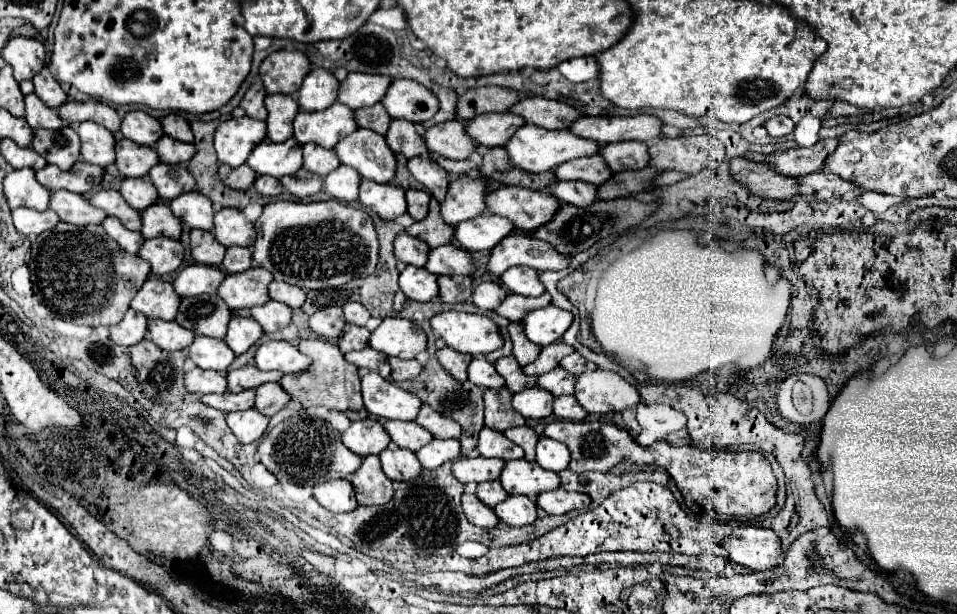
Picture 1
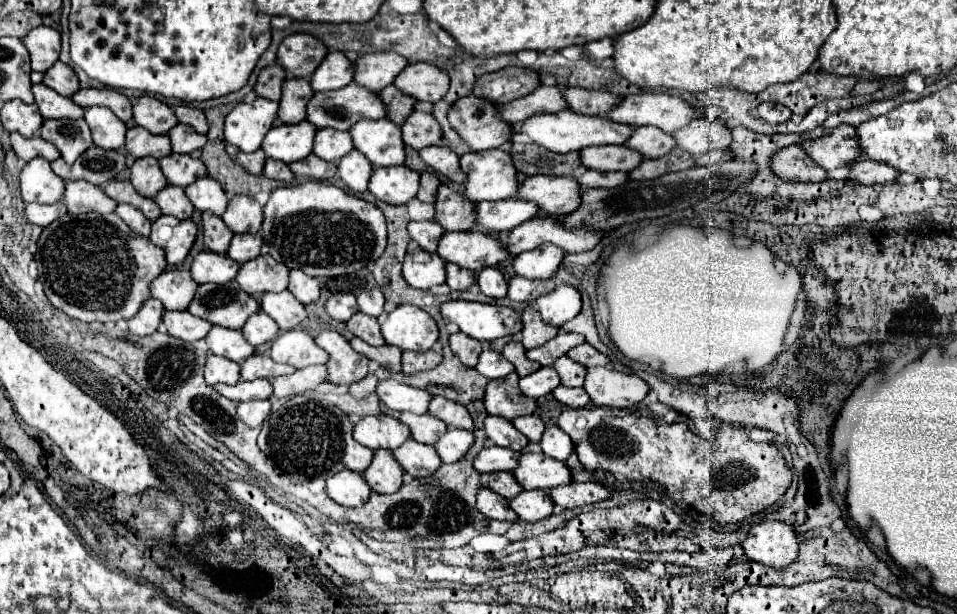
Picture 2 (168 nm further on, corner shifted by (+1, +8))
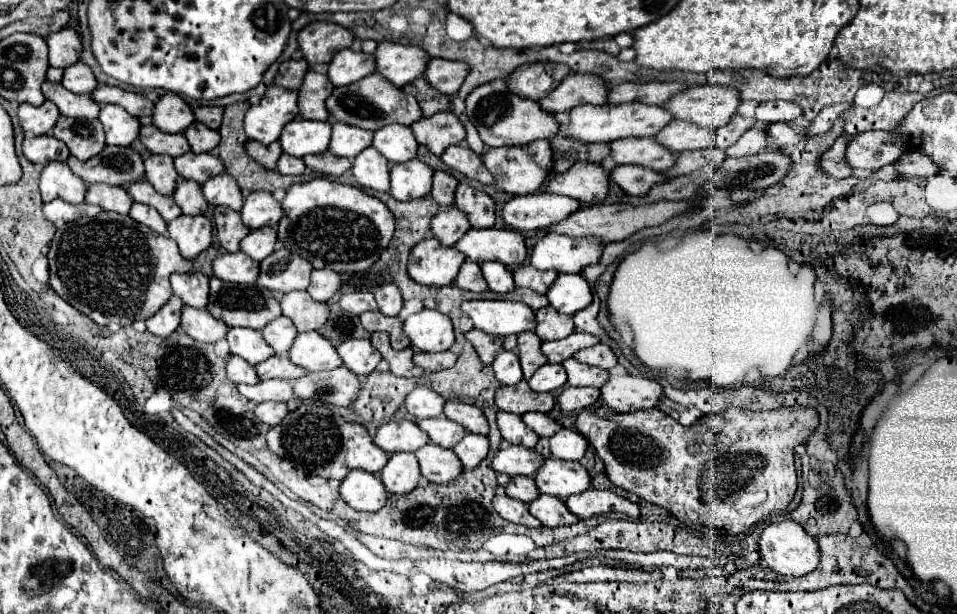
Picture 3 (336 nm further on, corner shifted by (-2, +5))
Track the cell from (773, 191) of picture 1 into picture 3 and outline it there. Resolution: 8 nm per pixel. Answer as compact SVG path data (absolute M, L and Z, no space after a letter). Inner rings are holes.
M841 135L833 147L829 151L825 151L821 155L821 167L825 173L829 173L835 179L845 179L853 175L853 169L849 167L849 163L845 163L845 147L849 143L847 135Z

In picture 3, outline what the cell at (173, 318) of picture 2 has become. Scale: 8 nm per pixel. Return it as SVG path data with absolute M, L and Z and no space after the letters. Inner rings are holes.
M185 307L183 309L183 317L181 317L181 329L191 335L197 341L203 343L215 343L225 339L229 327L225 323L221 323L219 319L213 319L213 315L209 315L209 311L205 309L193 309L193 307Z

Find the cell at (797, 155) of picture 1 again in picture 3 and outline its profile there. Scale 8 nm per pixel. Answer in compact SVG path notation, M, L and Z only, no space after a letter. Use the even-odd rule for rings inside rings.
M867 131L849 141L847 161L853 169L877 171L895 163L905 153L901 147L901 135L895 131Z

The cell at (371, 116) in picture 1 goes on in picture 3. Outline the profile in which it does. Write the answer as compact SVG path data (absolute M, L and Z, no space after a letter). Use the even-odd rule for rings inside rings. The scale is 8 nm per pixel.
M415 79L413 85L409 83L403 89L409 91L409 93L413 91L413 95L419 101L425 117L429 117L433 113L439 113L439 111L451 107L451 97L445 95L445 93L441 93L441 91L437 91L437 89L433 89L425 79Z

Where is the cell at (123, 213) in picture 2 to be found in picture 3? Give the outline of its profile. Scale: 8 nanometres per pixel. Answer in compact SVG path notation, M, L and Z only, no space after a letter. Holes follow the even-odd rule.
M133 203L129 215L137 221L147 225L149 229L153 229L155 233L167 235L167 223L161 219L161 215L157 215L157 211L153 211L153 207L149 205L141 205L141 203Z

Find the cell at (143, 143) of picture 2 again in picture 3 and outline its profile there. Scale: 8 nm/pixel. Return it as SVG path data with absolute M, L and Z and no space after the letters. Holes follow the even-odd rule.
M155 125L141 127L139 139L151 153L159 153L159 155L179 157L191 149L183 133L161 133L161 129L157 129ZM171 147L185 147L185 149L171 149Z

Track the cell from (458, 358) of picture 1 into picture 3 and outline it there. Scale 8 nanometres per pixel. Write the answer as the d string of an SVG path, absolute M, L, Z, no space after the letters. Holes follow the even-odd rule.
M471 329L465 337L473 343L473 347L477 349L477 353L485 365L491 365L495 355L503 349L503 337L485 335L483 331L477 331L477 329Z

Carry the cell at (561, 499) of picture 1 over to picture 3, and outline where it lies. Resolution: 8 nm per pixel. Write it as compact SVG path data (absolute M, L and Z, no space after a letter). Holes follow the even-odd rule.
M591 489L579 495L571 495L567 501L567 507L571 513L575 513L579 519L591 519L595 515L605 515L605 513L625 513L633 519L639 517L639 507L631 503L625 497L619 497L607 489Z

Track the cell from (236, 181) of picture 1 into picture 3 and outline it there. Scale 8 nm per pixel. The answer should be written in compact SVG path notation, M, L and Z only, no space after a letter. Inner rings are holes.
M247 141L247 153L259 161L263 167L267 169L275 169L277 167L277 159L281 157L281 143L275 141L271 143L269 147L265 147L263 143L257 143L257 141Z

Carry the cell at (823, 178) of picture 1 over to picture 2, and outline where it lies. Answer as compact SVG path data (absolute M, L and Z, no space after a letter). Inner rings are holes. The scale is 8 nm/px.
M856 160L846 166L850 180L860 184L890 184L896 178L896 170L888 164L878 164L872 160Z

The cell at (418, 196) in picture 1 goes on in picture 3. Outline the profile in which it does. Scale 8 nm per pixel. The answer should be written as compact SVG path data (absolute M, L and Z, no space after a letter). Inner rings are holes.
M435 171L433 175L433 191L431 197L443 205L443 207L451 207L453 205L453 195L457 189L457 179L445 171Z

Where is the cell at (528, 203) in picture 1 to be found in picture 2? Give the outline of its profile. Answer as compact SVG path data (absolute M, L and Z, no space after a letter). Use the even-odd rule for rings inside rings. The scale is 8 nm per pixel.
M530 176L518 186L518 198L536 202L546 216L566 216L580 204L580 186L570 176Z

